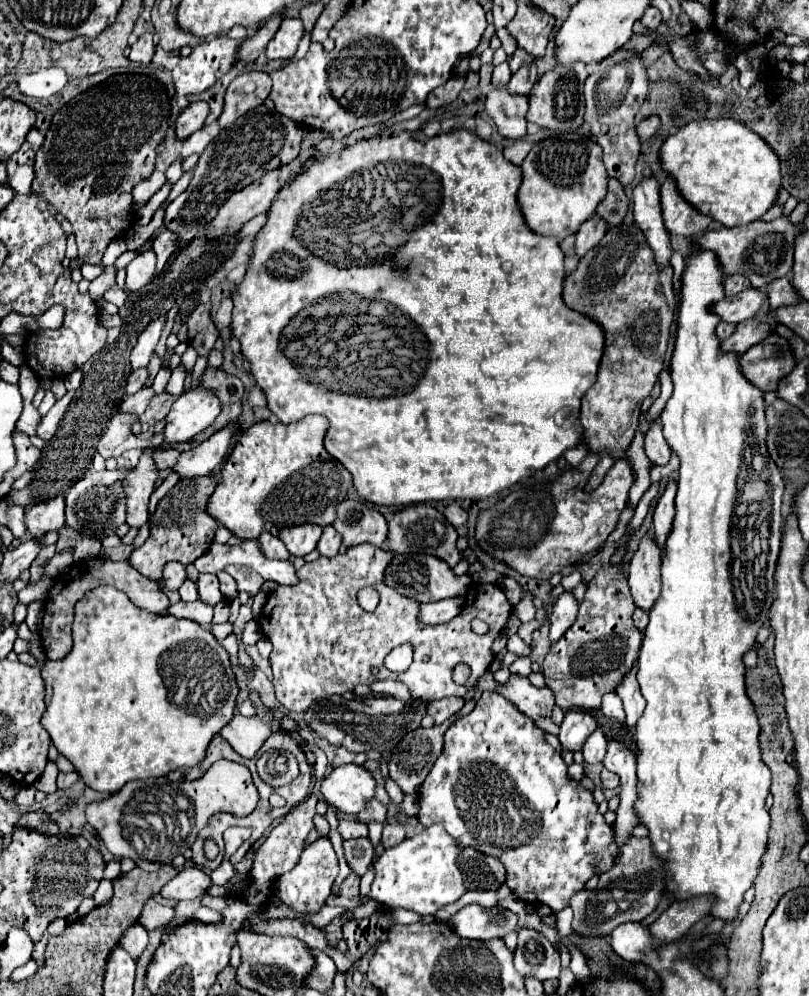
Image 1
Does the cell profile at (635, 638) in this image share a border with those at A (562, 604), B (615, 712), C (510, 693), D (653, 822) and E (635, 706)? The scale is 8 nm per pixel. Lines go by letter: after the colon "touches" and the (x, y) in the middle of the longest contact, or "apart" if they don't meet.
A: touches (570, 626)
B: touches (603, 697)
C: touches (552, 692)
D: touches (640, 647)
E: touches (622, 680)

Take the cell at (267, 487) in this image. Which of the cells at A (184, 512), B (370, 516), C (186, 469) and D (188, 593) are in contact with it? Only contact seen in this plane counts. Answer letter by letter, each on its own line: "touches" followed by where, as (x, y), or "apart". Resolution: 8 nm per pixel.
A: touches (208, 505)
B: touches (336, 508)
C: touches (225, 458)
D: apart

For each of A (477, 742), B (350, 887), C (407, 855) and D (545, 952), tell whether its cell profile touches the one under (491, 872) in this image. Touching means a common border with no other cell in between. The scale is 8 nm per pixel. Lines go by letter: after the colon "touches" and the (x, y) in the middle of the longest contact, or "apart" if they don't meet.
A: touches (491, 856)
B: apart
C: touches (460, 870)
D: apart

